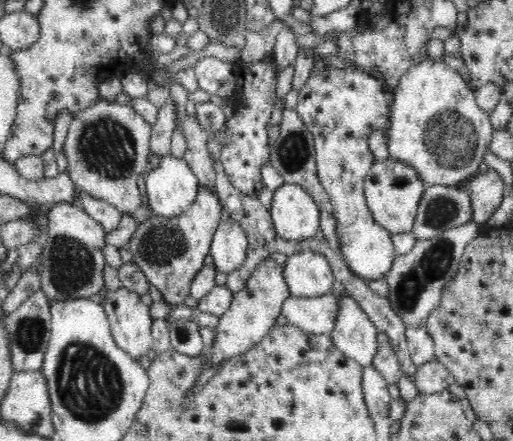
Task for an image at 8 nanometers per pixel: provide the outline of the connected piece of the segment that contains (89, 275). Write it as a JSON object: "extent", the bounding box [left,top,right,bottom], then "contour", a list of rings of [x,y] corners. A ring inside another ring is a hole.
{"extent":[40,202,104,302],"contour":[[[56,202],[46,217],[48,239],[41,256],[40,290],[53,302],[96,298],[104,287],[104,228],[79,203]]]}

